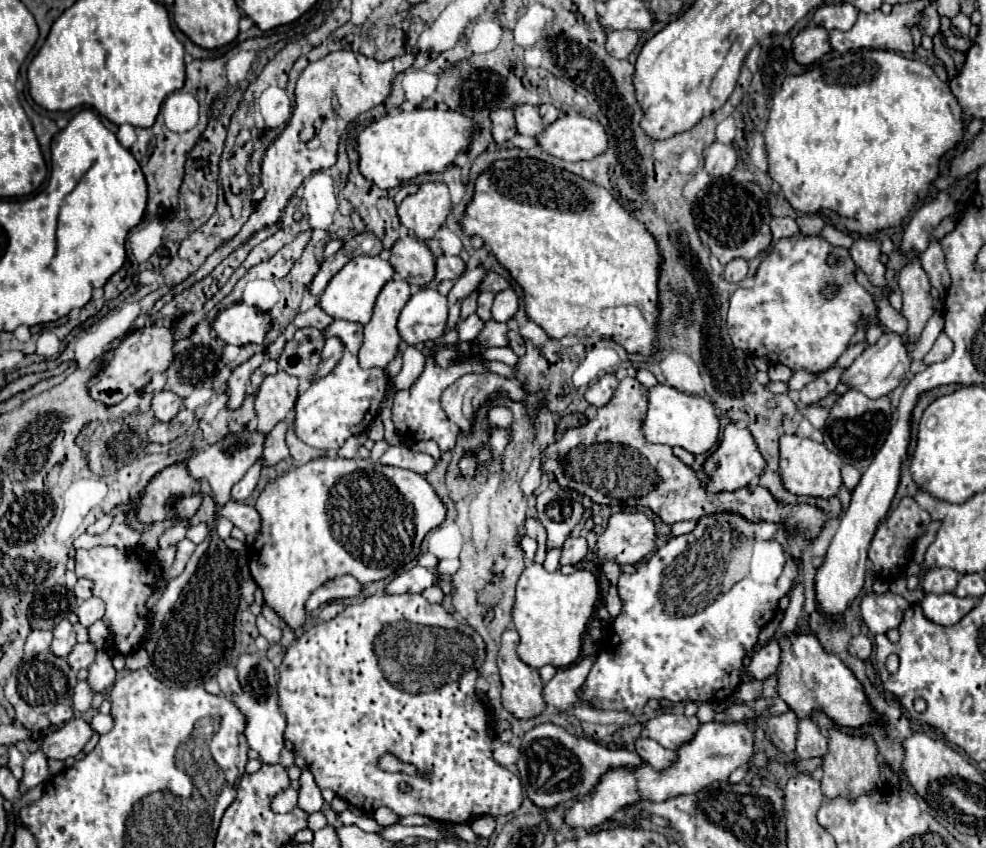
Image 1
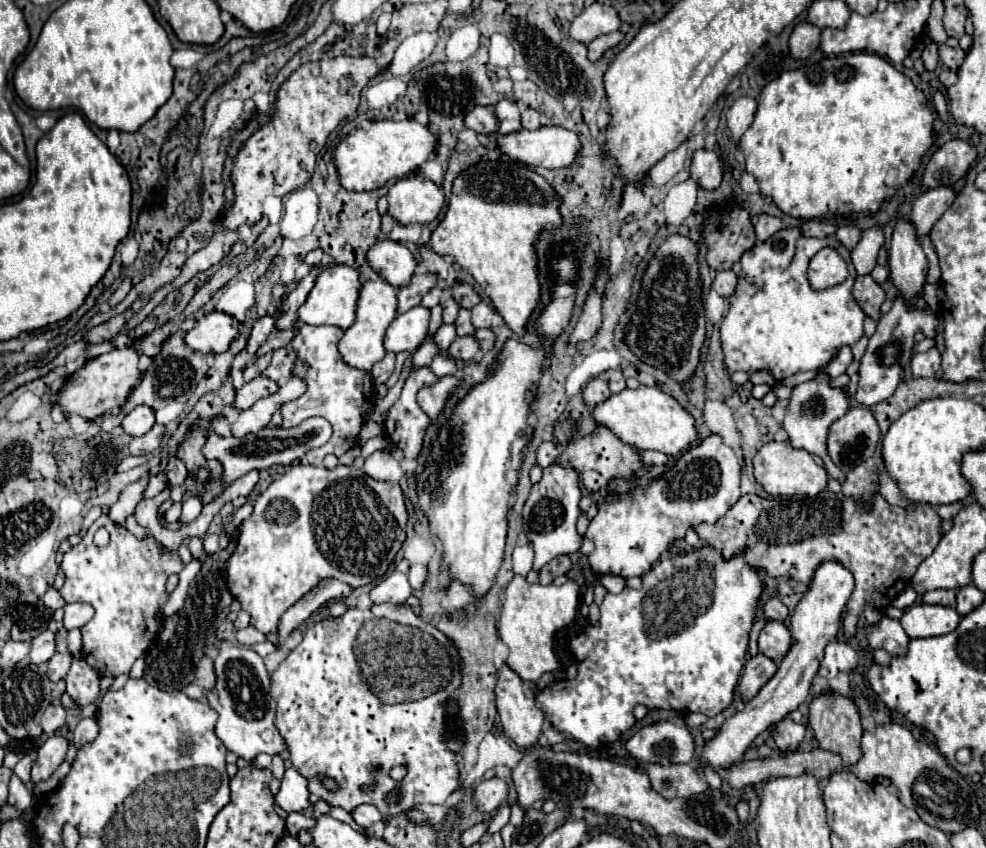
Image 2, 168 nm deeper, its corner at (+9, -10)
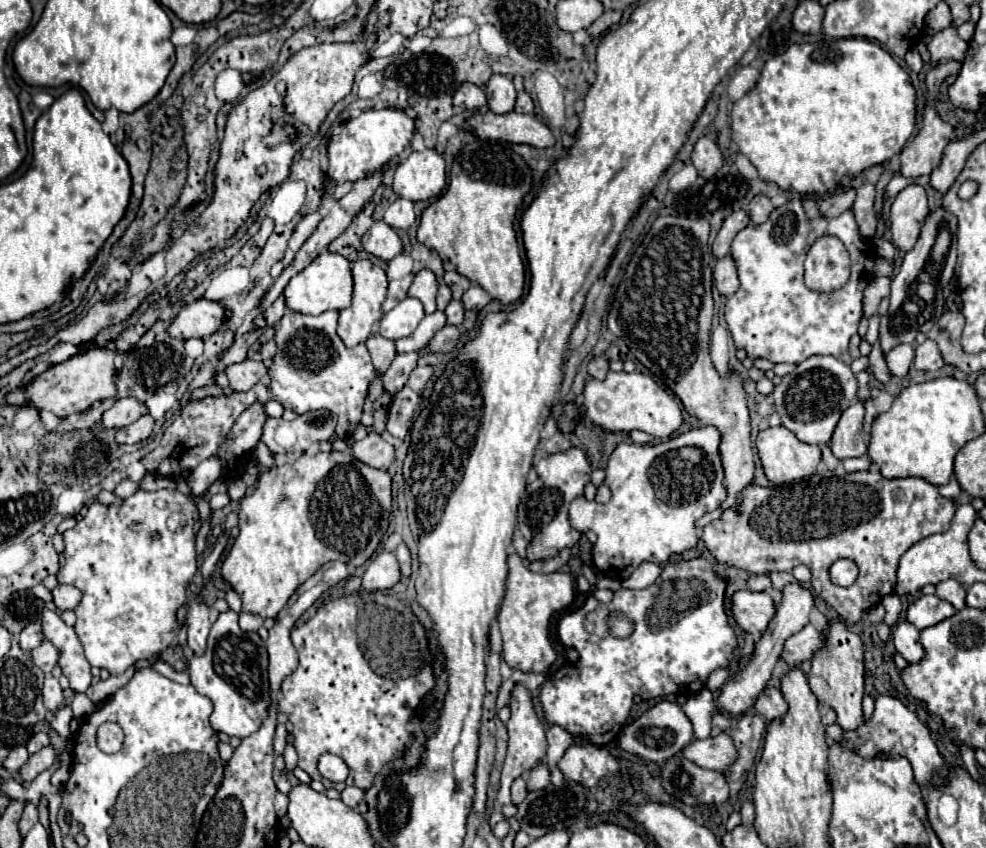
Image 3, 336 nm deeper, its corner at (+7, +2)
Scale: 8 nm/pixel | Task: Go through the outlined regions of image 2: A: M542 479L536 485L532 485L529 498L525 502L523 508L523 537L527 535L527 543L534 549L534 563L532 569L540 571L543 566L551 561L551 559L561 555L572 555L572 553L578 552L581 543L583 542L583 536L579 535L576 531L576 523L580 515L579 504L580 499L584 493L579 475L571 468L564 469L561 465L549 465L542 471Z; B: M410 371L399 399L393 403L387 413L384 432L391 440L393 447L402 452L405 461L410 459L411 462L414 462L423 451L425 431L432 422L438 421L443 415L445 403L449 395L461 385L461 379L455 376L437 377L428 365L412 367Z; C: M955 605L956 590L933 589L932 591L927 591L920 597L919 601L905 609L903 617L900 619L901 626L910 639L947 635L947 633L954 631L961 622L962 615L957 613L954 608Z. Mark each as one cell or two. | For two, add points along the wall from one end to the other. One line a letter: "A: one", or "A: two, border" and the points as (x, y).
A: one
B: two, border (439, 377), (433, 384), (423, 387), (416, 394), (416, 401), (420, 408), (432, 421)
C: two, border (919, 600), (936, 603), (953, 607)

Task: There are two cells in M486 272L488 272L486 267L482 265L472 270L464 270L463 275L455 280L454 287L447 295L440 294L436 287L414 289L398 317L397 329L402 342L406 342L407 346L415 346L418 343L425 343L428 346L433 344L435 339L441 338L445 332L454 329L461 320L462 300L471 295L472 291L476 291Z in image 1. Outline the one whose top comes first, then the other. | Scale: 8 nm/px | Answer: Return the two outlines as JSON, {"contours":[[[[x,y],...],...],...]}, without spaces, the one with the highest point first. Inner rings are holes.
{"contours":[[[[481,265],[472,270],[464,270],[463,275],[455,280],[454,287],[445,295],[449,308],[445,332],[454,329],[460,322],[462,300],[471,295],[472,291],[476,291],[476,288],[486,276],[486,272],[488,272],[486,267]]],[[[437,288],[414,289],[398,317],[397,329],[407,346],[433,344],[445,334],[448,301]]]]}

